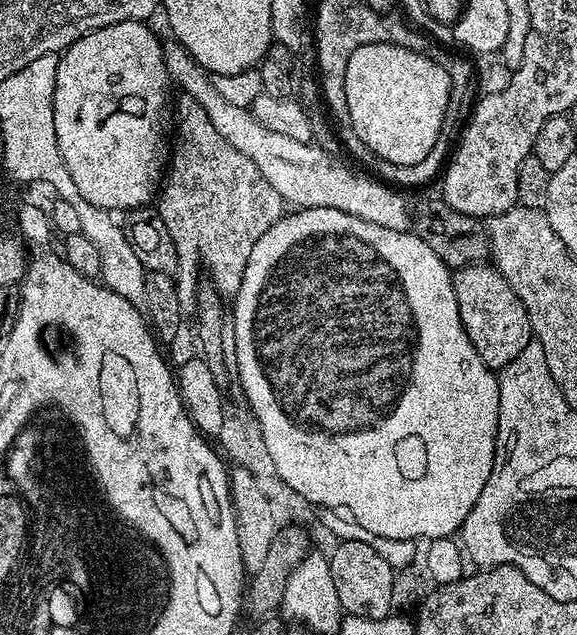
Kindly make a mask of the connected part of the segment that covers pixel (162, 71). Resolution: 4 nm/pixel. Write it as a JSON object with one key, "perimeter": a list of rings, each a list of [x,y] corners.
{"perimeter":[[[123,21],[122,23],[114,23],[110,27],[102,27],[101,29],[95,29],[92,33],[86,34],[82,39],[78,39],[73,45],[69,45],[63,53],[59,54],[60,62],[58,63],[58,75],[56,76],[56,86],[54,87],[54,135],[56,136],[56,145],[60,149],[62,159],[66,163],[66,167],[70,171],[70,179],[74,179],[75,185],[78,187],[78,191],[82,191],[82,199],[86,199],[90,203],[94,203],[94,207],[102,207],[109,211],[117,211],[116,209],[125,209],[125,211],[131,211],[133,209],[142,209],[149,204],[148,201],[157,196],[158,190],[161,188],[162,182],[166,177],[166,166],[170,161],[170,145],[169,142],[160,141],[160,117],[164,121],[171,122],[174,117],[173,110],[170,108],[170,101],[168,105],[168,85],[170,86],[170,78],[166,69],[166,63],[164,62],[164,47],[161,38],[156,38],[154,34],[148,30],[149,26],[142,21]]]}

